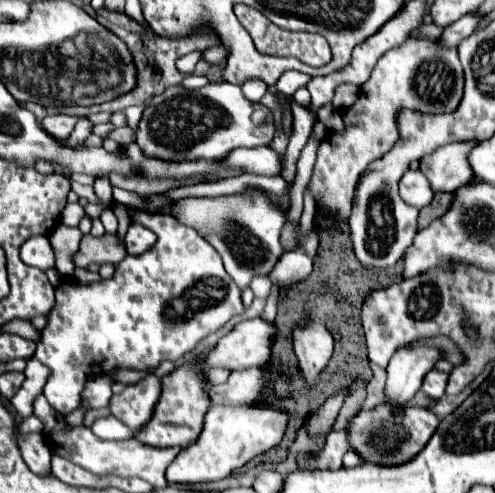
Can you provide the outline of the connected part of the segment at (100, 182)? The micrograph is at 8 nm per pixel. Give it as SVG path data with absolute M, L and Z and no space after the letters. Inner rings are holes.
M98 178L96 182L94 182L94 192L96 192L96 196L98 196L98 204L102 206L102 208L112 208L112 186L110 186L110 180L108 178Z

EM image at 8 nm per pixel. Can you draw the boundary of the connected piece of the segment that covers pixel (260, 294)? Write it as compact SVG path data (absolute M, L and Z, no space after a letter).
M270 274L254 276L252 282L250 282L250 288L252 288L252 292L254 292L256 298L268 298L268 294L270 294L270 286L272 286L272 282L270 282Z

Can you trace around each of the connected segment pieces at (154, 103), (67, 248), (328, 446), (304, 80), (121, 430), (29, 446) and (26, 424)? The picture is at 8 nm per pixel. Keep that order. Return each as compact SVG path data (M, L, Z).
M206 84L200 90L184 90L172 86L164 94L152 98L142 114L136 130L136 144L148 158L164 158L164 162L188 162L188 158L226 158L236 148L252 148L270 144L274 136L274 118L262 104L252 104L242 96L242 90L234 84Z
M58 224L52 232L50 232L50 244L54 248L56 254L56 270L70 278L74 274L74 264L72 264L72 256L78 250L78 244L82 240L82 232L78 228L70 228L64 224Z
M334 430L328 434L324 448L320 452L308 454L299 452L296 456L296 464L302 470L340 470L342 468L342 456L348 452L346 432Z
M284 72L277 81L276 86L269 86L268 91L277 94L284 94L284 96L292 96L298 88L306 86L310 80L310 76L302 74L302 72Z
M114 416L98 418L92 424L92 432L102 440L130 440L134 436L134 432Z
M16 430L16 442L20 446L22 460L26 466L36 474L48 474L50 472L50 456L48 442L44 442L44 434L22 434Z
M32 416L32 418L26 418L18 428L20 428L22 432L42 432L42 430L44 430L44 422L42 422L40 418Z

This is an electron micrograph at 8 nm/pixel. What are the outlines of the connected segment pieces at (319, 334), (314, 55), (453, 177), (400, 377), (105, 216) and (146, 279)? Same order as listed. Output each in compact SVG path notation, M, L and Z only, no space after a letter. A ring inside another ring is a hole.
M306 322L294 328L294 354L306 386L316 384L318 374L326 368L334 350L334 338L320 322Z
M235 4L234 13L240 24L250 32L254 46L260 54L268 54L268 56L296 56L300 60L304 60L304 64L320 68L324 64L328 64L332 60L332 52L330 46L326 42L324 36L318 34L310 34L310 32L286 32L282 28L276 28L266 16L262 16L262 12L258 12L256 8L245 4Z
M456 142L434 150L420 160L420 170L430 180L432 190L456 190L474 174L468 166L468 154L478 142Z
M412 342L398 348L386 368L388 404L400 406L410 400L420 390L424 376L434 370L436 362L440 362L442 358L444 354L436 346L416 346Z
M104 210L104 212L100 214L100 220L102 220L102 224L104 224L104 228L106 228L108 234L114 234L114 232L116 232L118 220L116 220L116 216L114 216L112 210Z
M134 214L134 220L156 232L158 242L152 250L140 256L126 256L110 280L82 286L76 282L62 282L56 288L56 304L48 314L48 326L40 332L36 358L46 364L52 374L44 384L44 396L60 414L70 414L80 406L80 392L90 374L112 372L116 368L148 370L164 360L176 362L208 334L222 328L232 316L242 314L240 290L226 274L220 254L192 228L184 226L170 214Z

